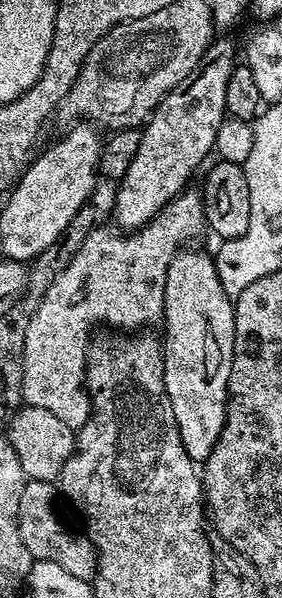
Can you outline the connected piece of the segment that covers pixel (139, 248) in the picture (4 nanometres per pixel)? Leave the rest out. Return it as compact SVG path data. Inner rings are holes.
M192 188L185 189L140 229L131 232L112 230L97 228L89 232L74 260L70 260L54 284L50 284L48 291L36 302L34 316L30 316L30 328L26 328L26 352L22 352L24 402L34 408L46 408L46 412L54 412L58 420L73 428L84 426L92 413L86 389L86 367L90 357L88 329L92 322L125 322L128 326L148 328L151 322L159 323L163 319L166 276L170 264L185 245L184 238L196 238L206 230L203 197L197 191L195 194Z

